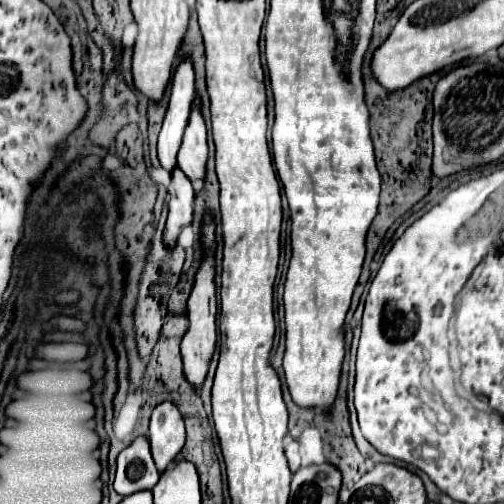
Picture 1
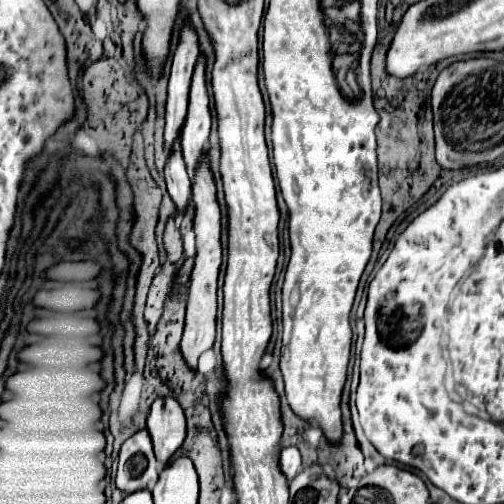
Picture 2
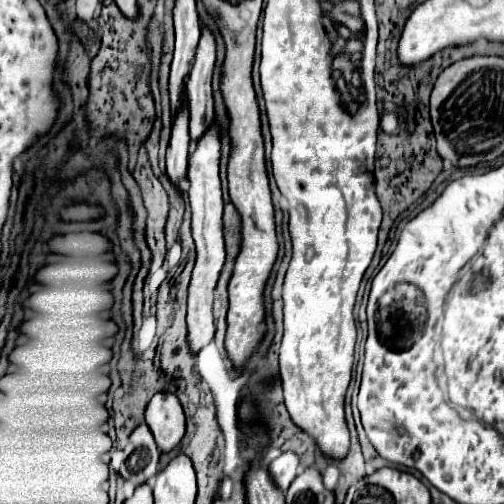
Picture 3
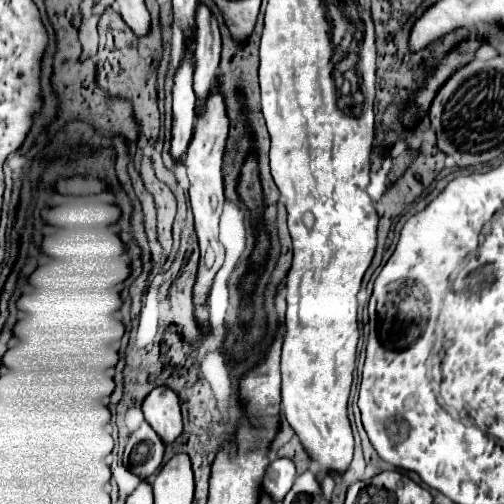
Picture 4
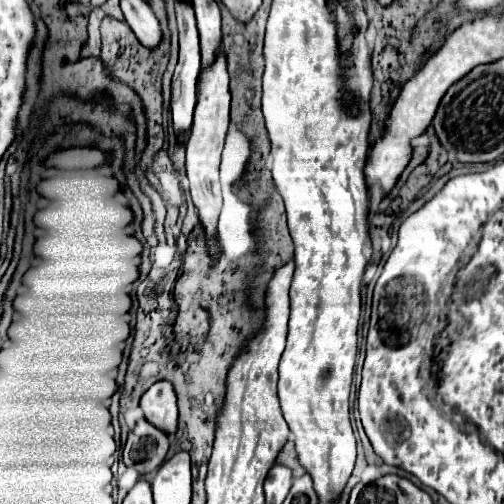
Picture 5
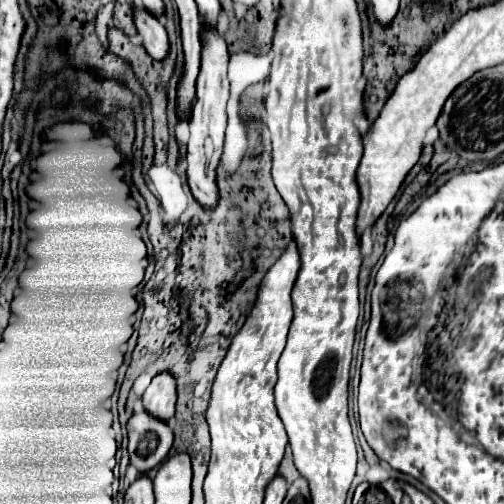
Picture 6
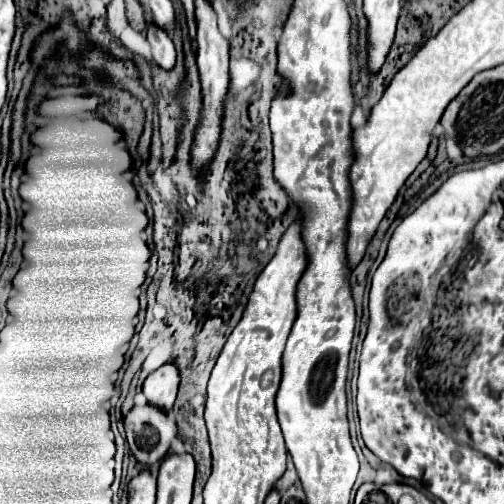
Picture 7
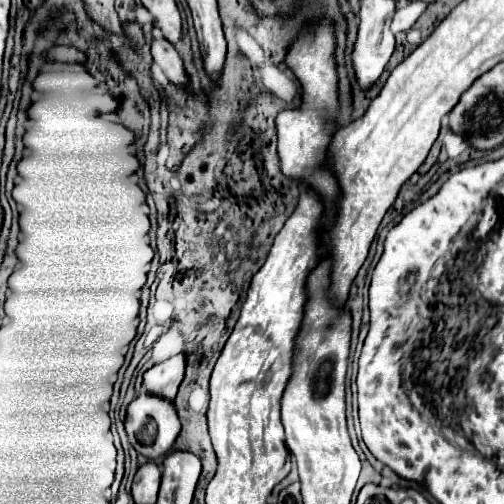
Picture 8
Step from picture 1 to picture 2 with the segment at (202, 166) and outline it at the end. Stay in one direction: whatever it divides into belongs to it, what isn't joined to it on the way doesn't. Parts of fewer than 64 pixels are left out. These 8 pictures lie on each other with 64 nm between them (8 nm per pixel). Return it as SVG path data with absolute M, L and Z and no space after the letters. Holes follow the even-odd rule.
M200 54L190 82L188 114L182 128L184 162L190 174L196 168L196 158L200 158L200 152L204 152L208 144L210 126L212 126L212 112L210 112L210 96L206 88L206 56Z

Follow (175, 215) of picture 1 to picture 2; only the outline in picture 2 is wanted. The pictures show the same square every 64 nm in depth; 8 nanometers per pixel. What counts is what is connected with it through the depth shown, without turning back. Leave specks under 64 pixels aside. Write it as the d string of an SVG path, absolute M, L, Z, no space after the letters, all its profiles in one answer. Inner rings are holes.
M178 136L172 144L172 150L170 150L170 156L168 156L168 162L166 162L166 168L164 168L164 178L166 178L166 184L168 184L168 192L172 196L172 200L176 202L178 210L184 212L188 202L190 202L190 176L186 172L186 164L184 164L184 158L182 158L182 136Z

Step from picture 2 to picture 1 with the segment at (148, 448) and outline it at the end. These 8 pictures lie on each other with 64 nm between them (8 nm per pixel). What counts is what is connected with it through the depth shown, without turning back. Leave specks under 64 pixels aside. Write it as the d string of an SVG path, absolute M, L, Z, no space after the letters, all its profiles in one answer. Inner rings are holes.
M138 436L118 454L118 470L114 490L120 496L130 496L140 490L152 490L158 480L158 470L150 454L146 436Z

